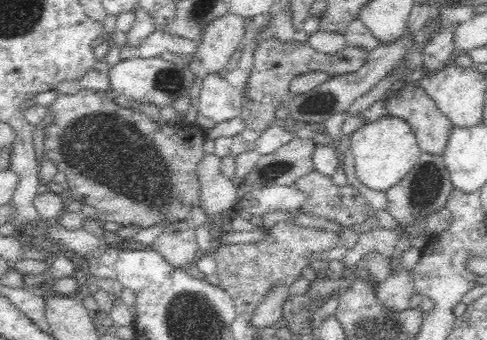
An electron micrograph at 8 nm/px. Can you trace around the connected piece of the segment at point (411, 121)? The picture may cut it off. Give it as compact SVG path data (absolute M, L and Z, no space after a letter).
M406 83L404 87L393 96L384 100L386 114L400 117L406 121L414 131L418 146L422 153L441 155L446 148L448 134L453 124L442 114L442 111L434 104L431 96L418 83Z

